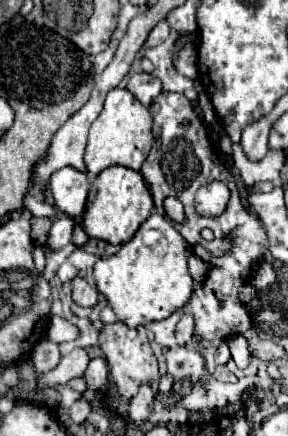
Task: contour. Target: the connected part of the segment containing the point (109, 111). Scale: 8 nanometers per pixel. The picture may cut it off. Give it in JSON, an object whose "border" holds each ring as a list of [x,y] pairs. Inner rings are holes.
{"border":[[[112,89],[104,101],[104,109],[90,127],[88,147],[84,153],[86,171],[90,177],[96,177],[110,165],[122,165],[132,171],[140,171],[148,151],[152,147],[152,117],[150,111],[126,89]]]}

